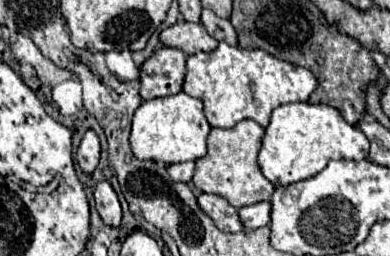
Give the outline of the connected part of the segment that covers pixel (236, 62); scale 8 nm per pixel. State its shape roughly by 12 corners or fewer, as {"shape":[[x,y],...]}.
{"shape":[[220,43],[186,59],[182,91],[212,127],[266,127],[308,101],[312,71]]}

